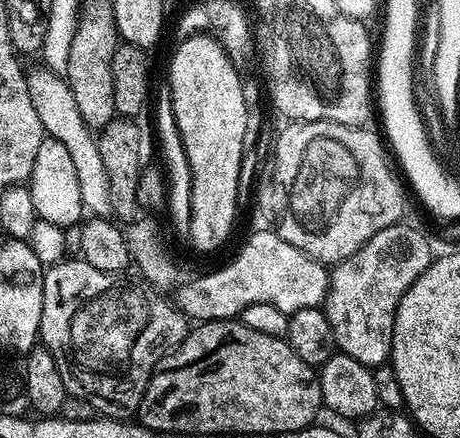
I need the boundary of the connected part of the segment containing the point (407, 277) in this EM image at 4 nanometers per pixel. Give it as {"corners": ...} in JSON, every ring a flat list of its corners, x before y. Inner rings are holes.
{"corners":[[400,221,389,225,389,229,381,229,381,233,377,233,367,241,357,253,353,253,353,257,334,264,330,272,331,285,327,290,325,310,329,317,329,325,333,325,336,348,342,354,353,357,353,361,361,361,361,365,372,369,388,362,393,345,393,325,397,305,401,297,405,297,409,285,413,285,413,281,417,281,417,277,425,273,432,258,430,241,417,228,410,227,407,221]]}

